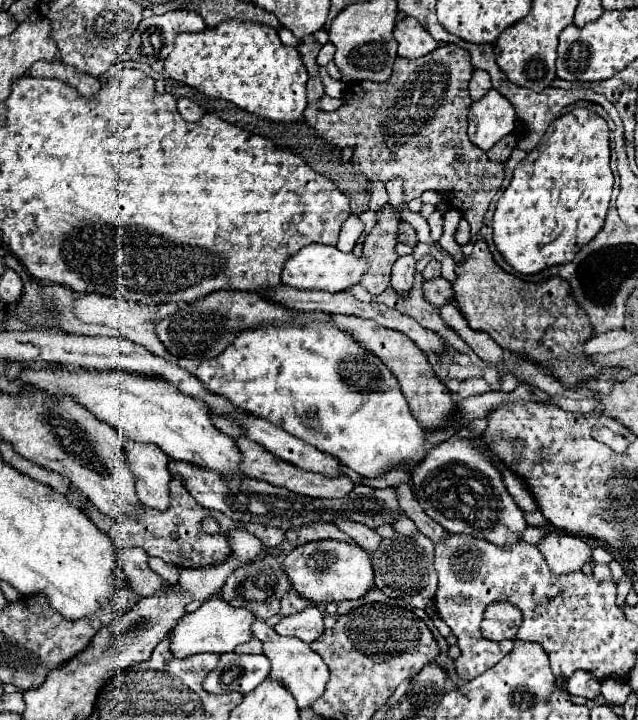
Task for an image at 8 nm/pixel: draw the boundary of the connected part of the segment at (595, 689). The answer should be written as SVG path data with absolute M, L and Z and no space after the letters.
M573 673L571 679L567 681L567 691L571 695L581 695L585 699L597 699L601 695L599 691L599 681L595 681L589 673Z

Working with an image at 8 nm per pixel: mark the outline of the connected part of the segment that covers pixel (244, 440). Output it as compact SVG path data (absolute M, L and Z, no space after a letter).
M239 437L235 439L235 445L237 449L241 451L241 471L251 477L251 479L259 479L259 481L265 481L265 483L271 483L275 487L285 487L297 495L305 495L305 497L315 497L315 499L343 499L347 497L355 483L347 477L347 475L339 475L339 477L327 477L323 473L313 473L313 471L305 471L305 469L299 469L279 457L275 457L273 453L269 453L263 445L257 445L255 441L251 441L249 437Z

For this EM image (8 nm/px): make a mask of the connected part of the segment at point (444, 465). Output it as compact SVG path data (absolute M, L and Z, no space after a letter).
M443 441L411 469L413 495L425 513L449 533L467 533L495 545L515 543L527 523L523 519L523 511L507 491L501 471L491 463L491 457L483 451L479 441Z

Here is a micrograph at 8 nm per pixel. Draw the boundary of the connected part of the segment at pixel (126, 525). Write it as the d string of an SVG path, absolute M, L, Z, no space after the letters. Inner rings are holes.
M173 477L173 481L169 483L169 491L171 491L171 509L161 513L161 511L155 511L155 509L149 509L145 507L143 509L143 517L141 521L127 521L127 519L119 519L119 521L111 521L111 517L99 513L83 495L79 493L69 493L69 501L73 505L77 505L79 509L85 509L85 513L95 521L95 525L107 533L117 545L127 545L127 547L143 547L145 552L150 557L161 557L163 561L167 563L173 563L181 569L189 569L189 567L203 567L203 565L215 565L219 561L225 561L225 557L231 555L231 547L229 547L229 541L225 537L225 531L231 529L231 527L243 527L247 531L251 531L255 537L259 537L265 545L281 545L283 539L285 539L285 533L281 529L275 529L275 527L267 527L267 525L259 525L259 523L235 523L231 521L229 517L225 517L223 513L219 511L211 511L211 509L203 509L185 489L183 481L179 477ZM205 517L213 517L219 521L221 525L221 531L223 533L217 533L217 535L209 535L201 529L201 521Z

